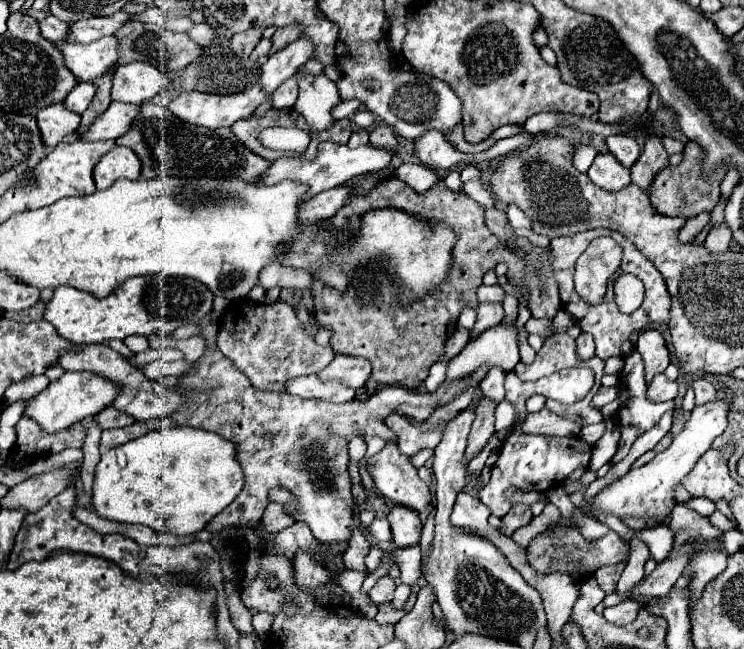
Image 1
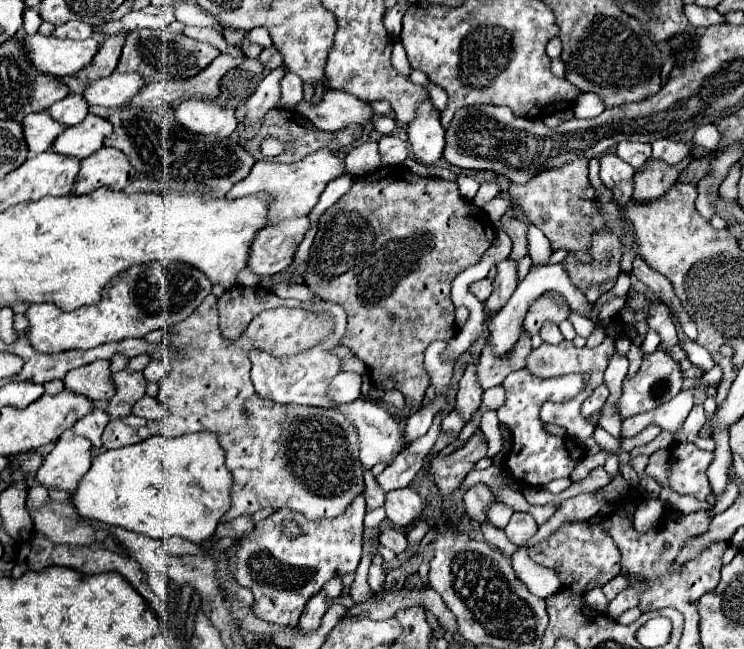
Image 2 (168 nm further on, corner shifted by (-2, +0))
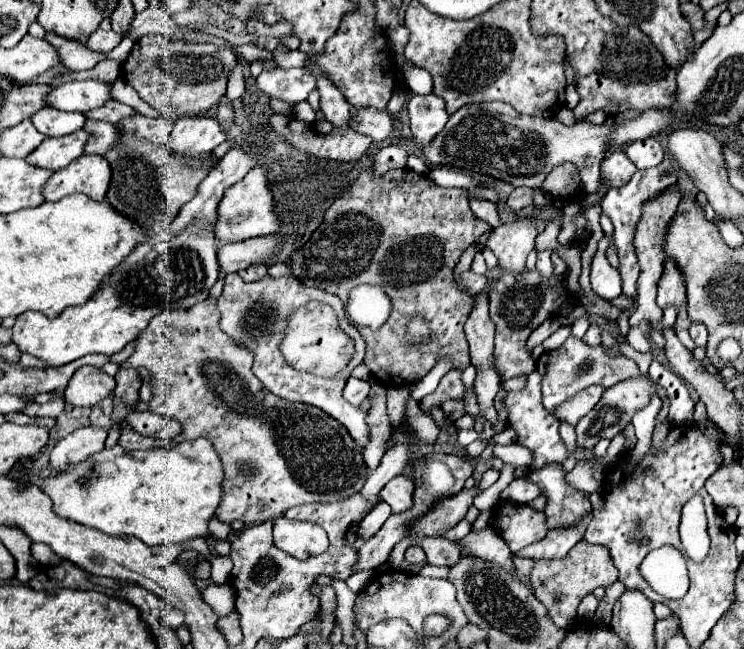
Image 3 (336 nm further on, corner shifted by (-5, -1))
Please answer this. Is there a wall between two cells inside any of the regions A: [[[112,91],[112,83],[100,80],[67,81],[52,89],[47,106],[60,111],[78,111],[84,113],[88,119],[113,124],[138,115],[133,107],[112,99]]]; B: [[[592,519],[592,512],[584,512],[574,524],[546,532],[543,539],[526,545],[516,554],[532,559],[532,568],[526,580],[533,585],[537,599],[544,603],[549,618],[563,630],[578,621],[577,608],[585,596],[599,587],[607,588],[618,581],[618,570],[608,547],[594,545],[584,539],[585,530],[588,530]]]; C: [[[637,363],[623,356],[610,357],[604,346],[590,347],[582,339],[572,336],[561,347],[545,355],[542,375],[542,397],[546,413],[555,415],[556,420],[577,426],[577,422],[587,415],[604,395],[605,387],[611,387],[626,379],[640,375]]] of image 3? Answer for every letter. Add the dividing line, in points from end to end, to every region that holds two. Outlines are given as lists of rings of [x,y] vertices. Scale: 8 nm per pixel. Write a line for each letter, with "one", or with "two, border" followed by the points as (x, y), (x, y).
A: two, border (111, 99), (102, 106), (84, 113)
B: two, border (583, 538), (558, 559), (534, 558), (532, 560)
C: two, border (604, 387), (595, 384), (579, 390), (571, 398), (563, 402), (555, 410), (555, 414)

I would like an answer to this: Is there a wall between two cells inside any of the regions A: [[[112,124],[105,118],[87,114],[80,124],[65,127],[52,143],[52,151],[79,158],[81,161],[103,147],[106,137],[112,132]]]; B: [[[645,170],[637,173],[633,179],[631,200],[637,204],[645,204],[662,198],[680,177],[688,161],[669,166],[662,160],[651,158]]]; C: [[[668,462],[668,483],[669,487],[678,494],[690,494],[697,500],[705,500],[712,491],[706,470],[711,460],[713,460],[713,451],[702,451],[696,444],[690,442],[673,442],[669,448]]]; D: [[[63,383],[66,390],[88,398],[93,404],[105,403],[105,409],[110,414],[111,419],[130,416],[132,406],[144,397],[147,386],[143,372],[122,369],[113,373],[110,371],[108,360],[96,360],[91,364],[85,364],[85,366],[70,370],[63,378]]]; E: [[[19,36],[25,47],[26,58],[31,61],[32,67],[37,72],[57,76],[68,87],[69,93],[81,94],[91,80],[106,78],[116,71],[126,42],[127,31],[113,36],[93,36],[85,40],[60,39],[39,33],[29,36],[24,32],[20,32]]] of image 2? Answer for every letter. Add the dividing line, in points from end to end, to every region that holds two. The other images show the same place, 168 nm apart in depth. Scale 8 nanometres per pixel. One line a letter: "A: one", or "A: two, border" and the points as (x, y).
A: one
B: one
C: one
D: two, border (112, 372), (111, 380), (114, 392), (105, 403)
E: two, border (97, 36), (99, 45), (91, 60), (77, 72), (60, 78)

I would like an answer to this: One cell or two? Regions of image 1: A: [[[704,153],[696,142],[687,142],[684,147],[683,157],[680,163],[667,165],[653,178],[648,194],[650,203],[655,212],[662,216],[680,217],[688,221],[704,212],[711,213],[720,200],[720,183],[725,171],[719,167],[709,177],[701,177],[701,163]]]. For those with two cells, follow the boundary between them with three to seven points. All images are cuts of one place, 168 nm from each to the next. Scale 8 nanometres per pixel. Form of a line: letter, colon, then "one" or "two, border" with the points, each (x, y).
A: one

